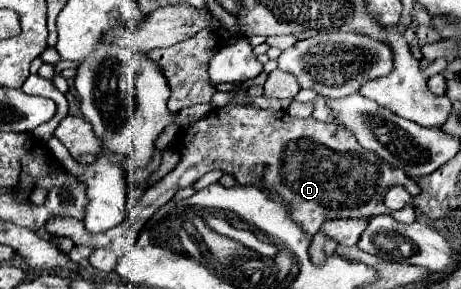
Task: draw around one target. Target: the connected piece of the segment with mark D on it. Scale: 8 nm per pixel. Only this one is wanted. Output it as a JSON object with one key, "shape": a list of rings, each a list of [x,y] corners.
{"shape":[[[225,106],[225,108],[217,108],[209,112],[205,118],[183,128],[181,140],[183,140],[181,162],[139,198],[139,202],[129,210],[127,218],[119,226],[93,234],[93,232],[87,232],[83,222],[77,218],[51,218],[45,224],[45,230],[53,236],[69,236],[77,246],[91,246],[93,252],[89,256],[89,264],[101,272],[111,272],[119,256],[137,240],[139,230],[155,214],[155,210],[167,204],[175,196],[177,190],[195,184],[205,172],[215,170],[215,168],[231,174],[241,186],[255,184],[261,190],[281,196],[279,200],[285,202],[291,218],[297,224],[301,224],[303,230],[309,232],[309,236],[317,234],[325,220],[335,220],[335,218],[371,218],[379,214],[389,214],[397,222],[403,222],[403,224],[411,224],[417,220],[415,208],[411,204],[407,204],[401,210],[389,210],[383,204],[387,190],[393,186],[405,186],[407,192],[413,196],[411,180],[405,176],[405,172],[401,172],[399,168],[393,168],[391,164],[381,160],[375,152],[361,148],[357,138],[343,126],[323,124],[323,122],[317,122],[315,118],[291,118],[285,110],[261,110],[257,106]]]}

